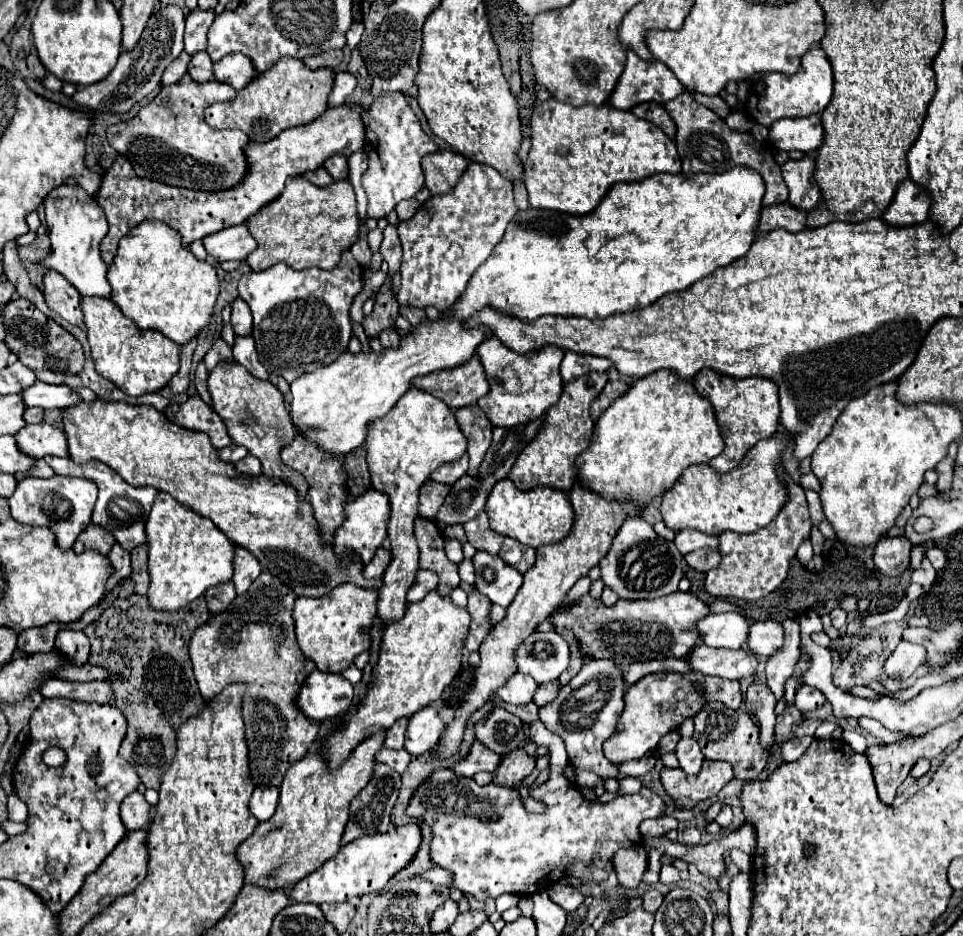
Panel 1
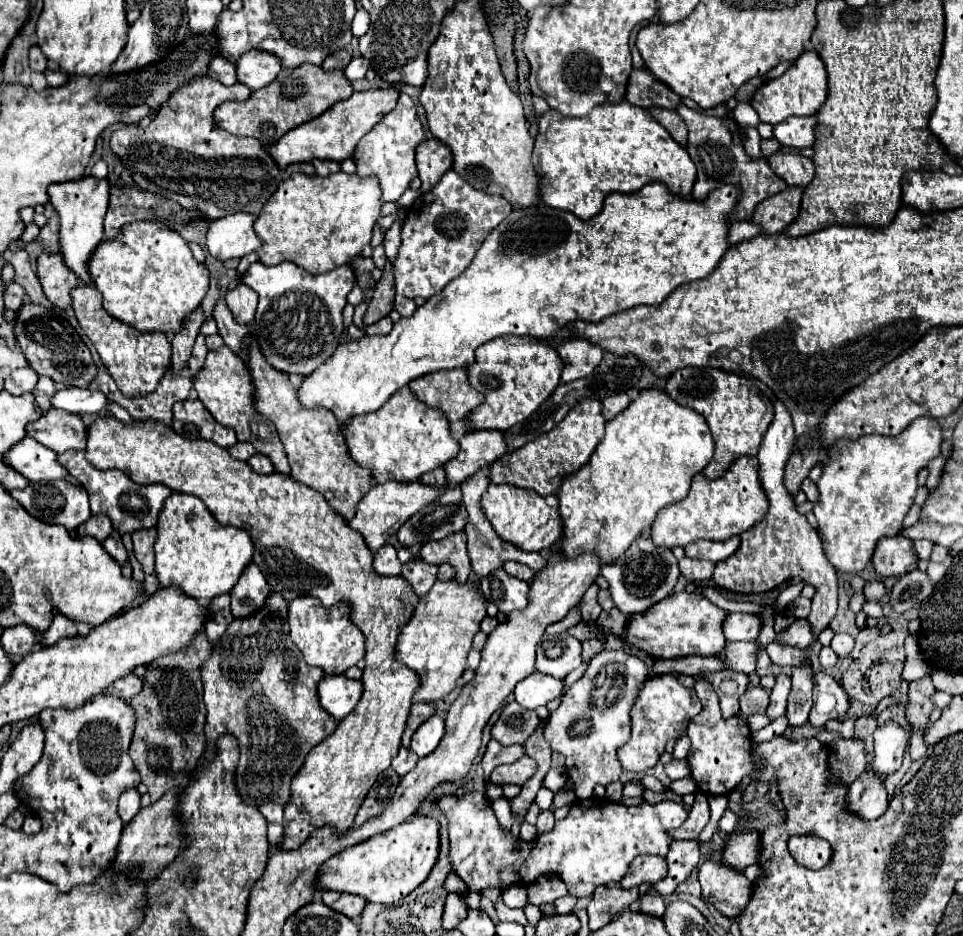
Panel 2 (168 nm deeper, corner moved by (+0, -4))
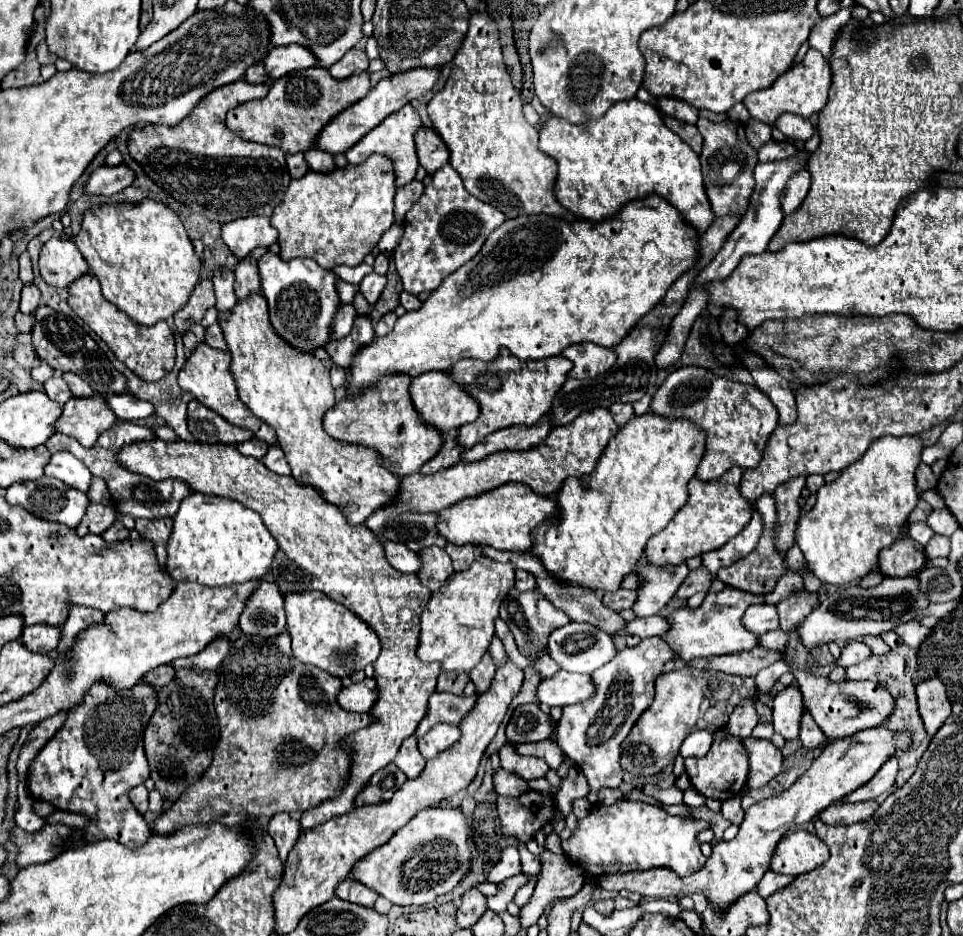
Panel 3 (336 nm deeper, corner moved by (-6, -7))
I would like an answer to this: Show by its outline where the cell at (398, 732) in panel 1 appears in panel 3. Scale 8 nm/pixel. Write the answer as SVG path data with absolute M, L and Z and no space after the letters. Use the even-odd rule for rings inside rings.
M434 692L428 702L428 712L416 730L416 738L422 738L432 726L436 726L440 722L458 726L462 722L464 714L468 714L474 708L474 704L476 704L476 694L474 696L456 696L456 694L448 694L448 692Z

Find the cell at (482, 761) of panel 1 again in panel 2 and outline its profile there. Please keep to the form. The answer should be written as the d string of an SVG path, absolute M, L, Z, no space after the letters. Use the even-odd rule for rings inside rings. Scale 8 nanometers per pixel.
M490 739L486 753L482 757L482 769L484 769L484 777L490 781L490 775L498 765L510 765L514 763L518 757L524 755L524 747L520 745L500 745L494 739Z

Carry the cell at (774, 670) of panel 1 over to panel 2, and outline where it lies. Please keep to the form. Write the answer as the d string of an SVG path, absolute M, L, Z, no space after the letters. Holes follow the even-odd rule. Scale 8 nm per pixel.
M786 673L776 675L776 685L774 685L772 693L770 693L770 707L766 711L772 719L776 719L776 717L786 713L788 693L790 693L790 675L786 675Z

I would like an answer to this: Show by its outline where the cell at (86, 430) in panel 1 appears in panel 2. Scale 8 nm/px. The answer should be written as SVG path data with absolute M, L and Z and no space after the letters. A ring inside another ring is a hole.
M98 415L94 423L88 425L88 441L86 441L86 461L96 469L120 469L134 483L152 485L162 483L178 493L190 493L204 501L210 513L216 517L220 525L242 527L248 531L254 543L254 561L264 573L272 591L280 591L284 599L292 601L302 595L312 595L322 601L322 605L330 607L338 601L348 601L352 605L352 623L366 637L366 667L362 675L362 697L354 711L346 715L336 731L328 735L322 743L318 743L308 755L302 769L292 779L290 801L284 807L284 835L276 845L280 851L292 851L302 845L314 829L324 825L332 825L338 835L348 831L354 823L358 807L362 805L368 789L376 781L376 777L390 767L392 757L400 749L400 737L406 727L406 715L410 711L410 699L414 695L414 687L418 687L418 677L402 663L394 663L394 639L398 637L400 627L410 621L414 607L418 605L418 597L412 587L402 577L380 577L372 569L372 551L366 549L362 535L354 533L342 517L324 501L324 497L298 483L292 477L284 477L278 473L260 475L250 469L246 461L236 461L228 455L226 449L216 443L204 439L186 439L180 437L170 425L160 423L156 419L144 419L134 423L122 423L110 415Z

